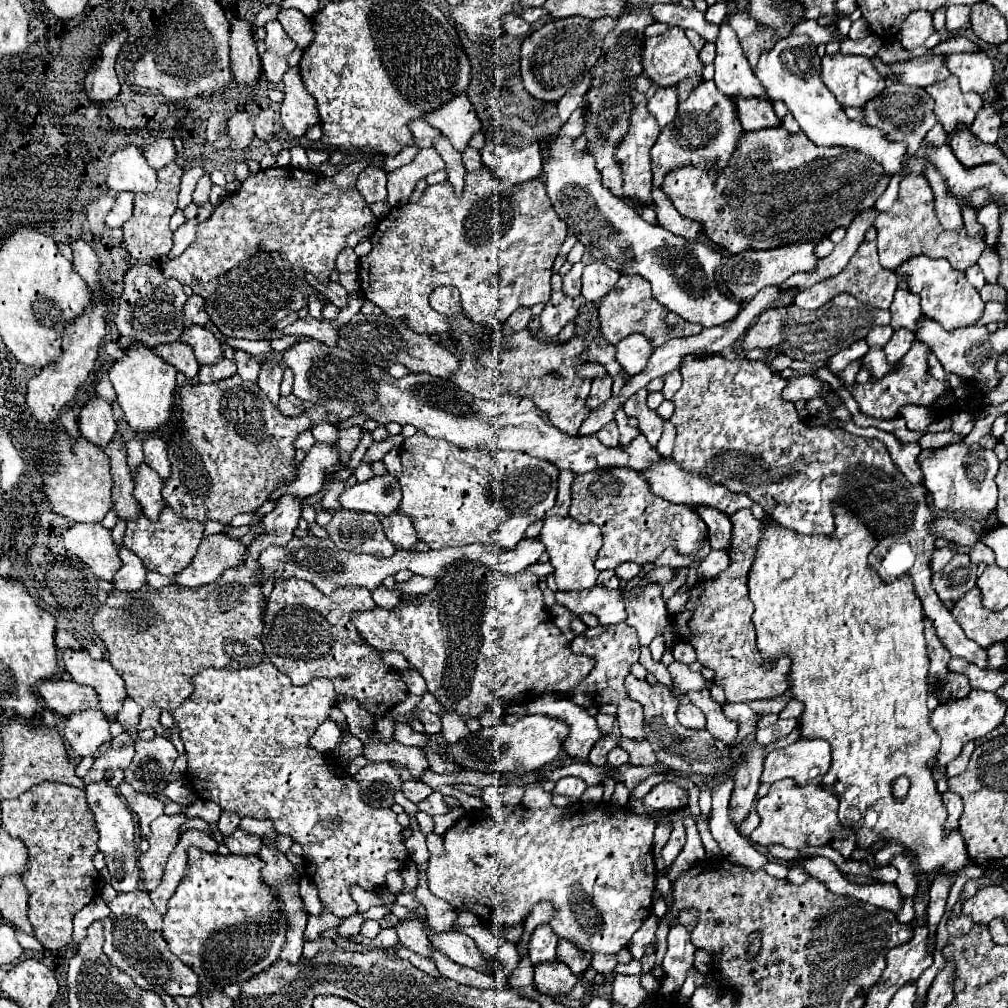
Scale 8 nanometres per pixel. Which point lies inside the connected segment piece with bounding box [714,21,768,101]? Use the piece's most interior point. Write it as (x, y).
(734, 77)

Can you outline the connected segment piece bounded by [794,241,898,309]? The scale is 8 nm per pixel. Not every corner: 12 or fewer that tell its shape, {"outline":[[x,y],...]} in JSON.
{"outline":[[876,241],[860,243],[836,275],[798,293],[818,309],[840,293],[890,309],[898,275],[878,263]]}

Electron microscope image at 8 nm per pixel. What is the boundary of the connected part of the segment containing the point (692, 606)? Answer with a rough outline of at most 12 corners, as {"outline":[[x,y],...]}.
{"outline":[[730,517],[730,565],[674,617],[730,703],[786,691],[788,657],[758,657],[748,573],[762,539]]}

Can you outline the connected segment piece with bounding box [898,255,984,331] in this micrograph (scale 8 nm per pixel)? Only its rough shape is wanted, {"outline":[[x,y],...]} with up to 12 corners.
{"outline":[[946,259],[898,269],[922,313],[946,331],[974,325],[984,301]]}

